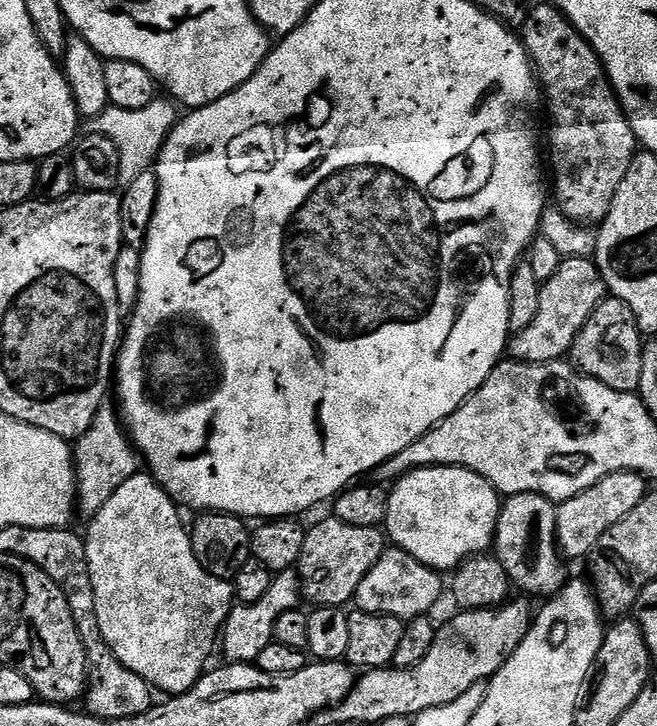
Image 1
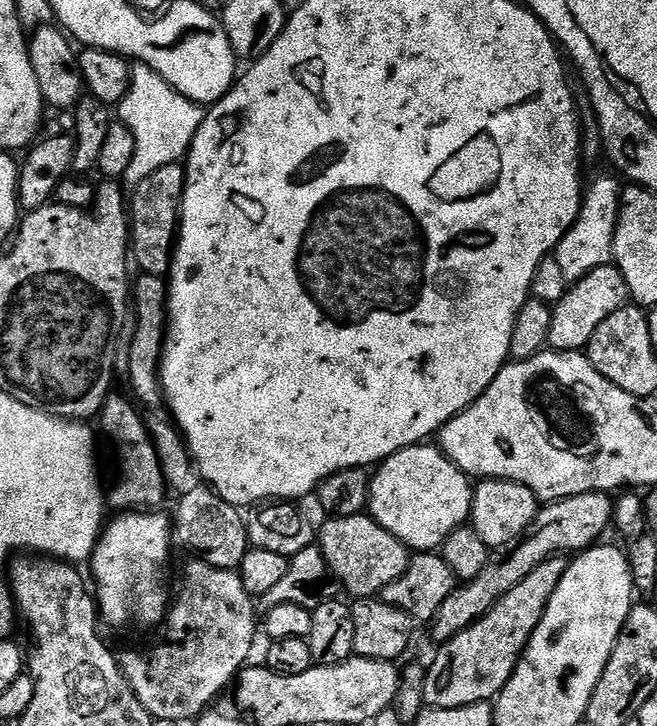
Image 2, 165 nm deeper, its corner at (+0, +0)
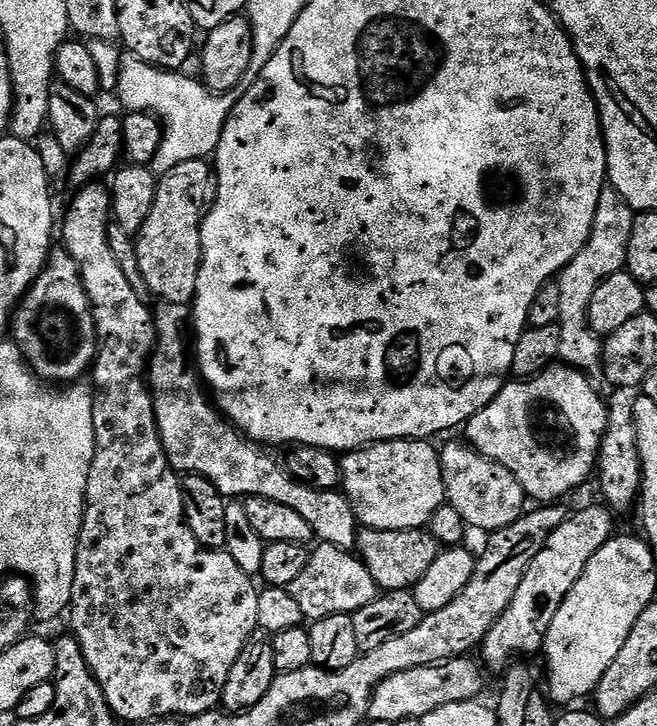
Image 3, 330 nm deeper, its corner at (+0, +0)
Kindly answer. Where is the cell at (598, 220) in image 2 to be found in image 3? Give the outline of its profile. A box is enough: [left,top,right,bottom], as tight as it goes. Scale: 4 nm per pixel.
[558,186,637,374]

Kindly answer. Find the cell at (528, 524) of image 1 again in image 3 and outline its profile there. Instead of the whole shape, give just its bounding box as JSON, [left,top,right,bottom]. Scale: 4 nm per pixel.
[439,443,526,534]

